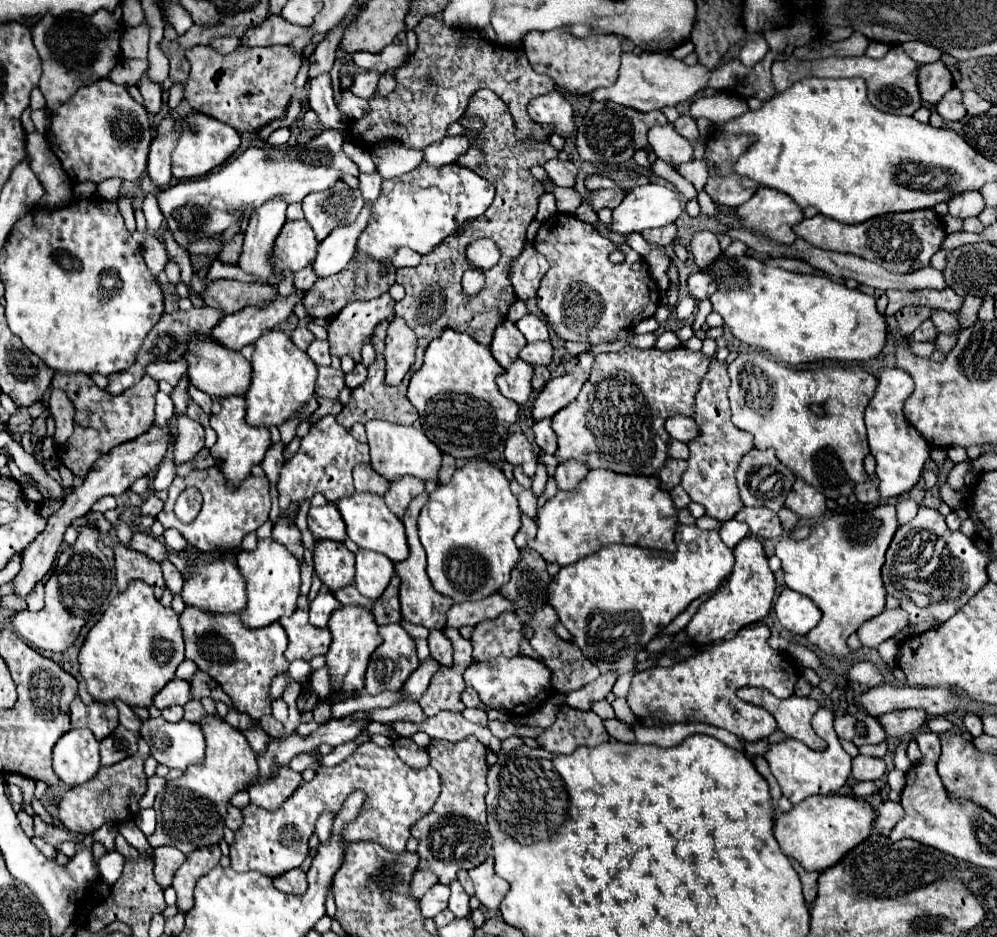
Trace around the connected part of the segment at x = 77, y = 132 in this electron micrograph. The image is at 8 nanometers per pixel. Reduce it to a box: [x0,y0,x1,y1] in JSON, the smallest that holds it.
[46,78,152,184]

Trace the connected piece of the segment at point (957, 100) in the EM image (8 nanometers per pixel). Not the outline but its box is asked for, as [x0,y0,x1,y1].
[936,88,966,122]

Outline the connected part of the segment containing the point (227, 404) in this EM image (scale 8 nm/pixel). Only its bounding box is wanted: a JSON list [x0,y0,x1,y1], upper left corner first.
[210,396,270,484]

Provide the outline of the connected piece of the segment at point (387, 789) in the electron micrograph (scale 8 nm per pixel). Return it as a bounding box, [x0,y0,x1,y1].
[230,742,440,878]

